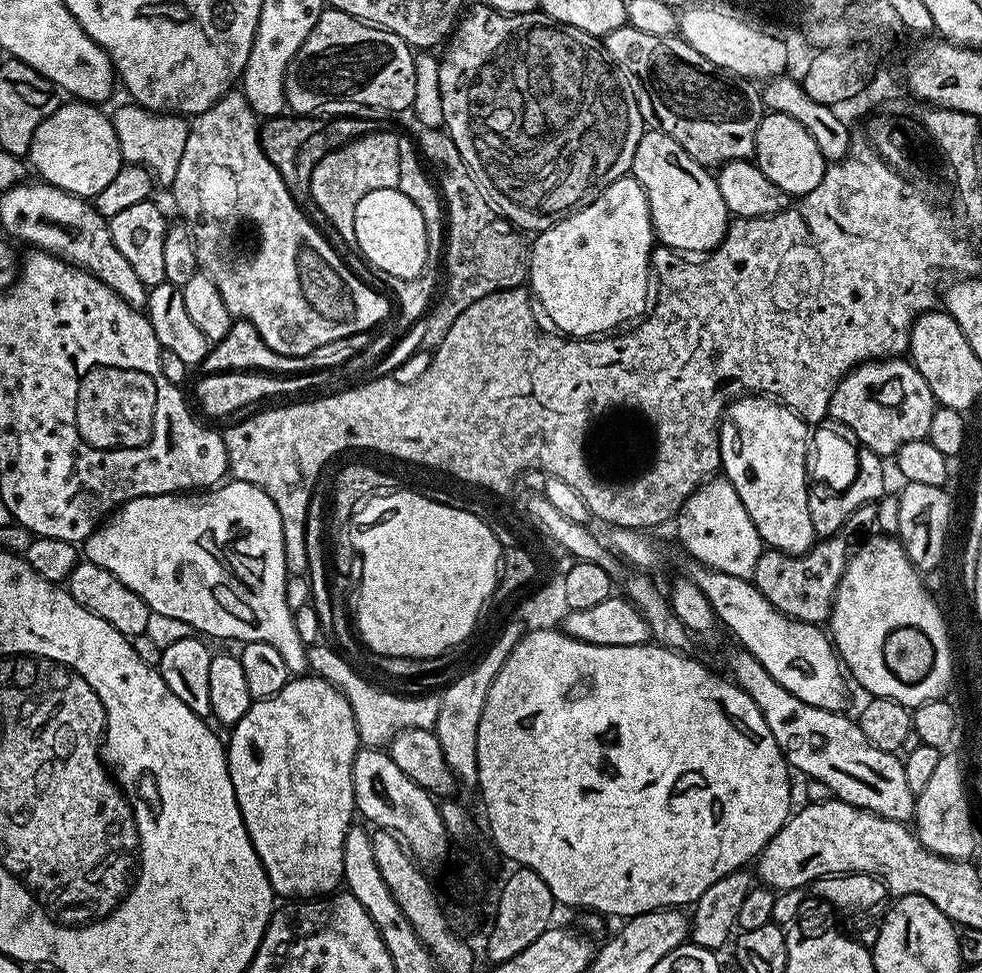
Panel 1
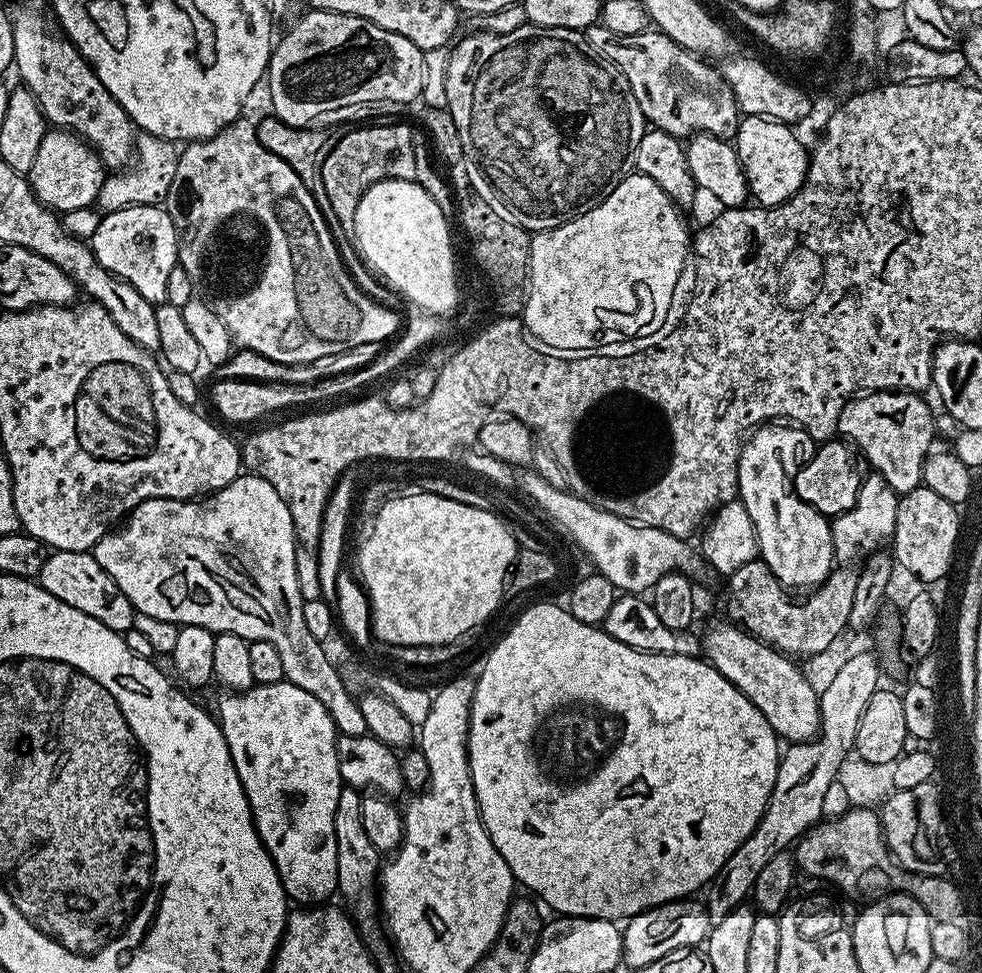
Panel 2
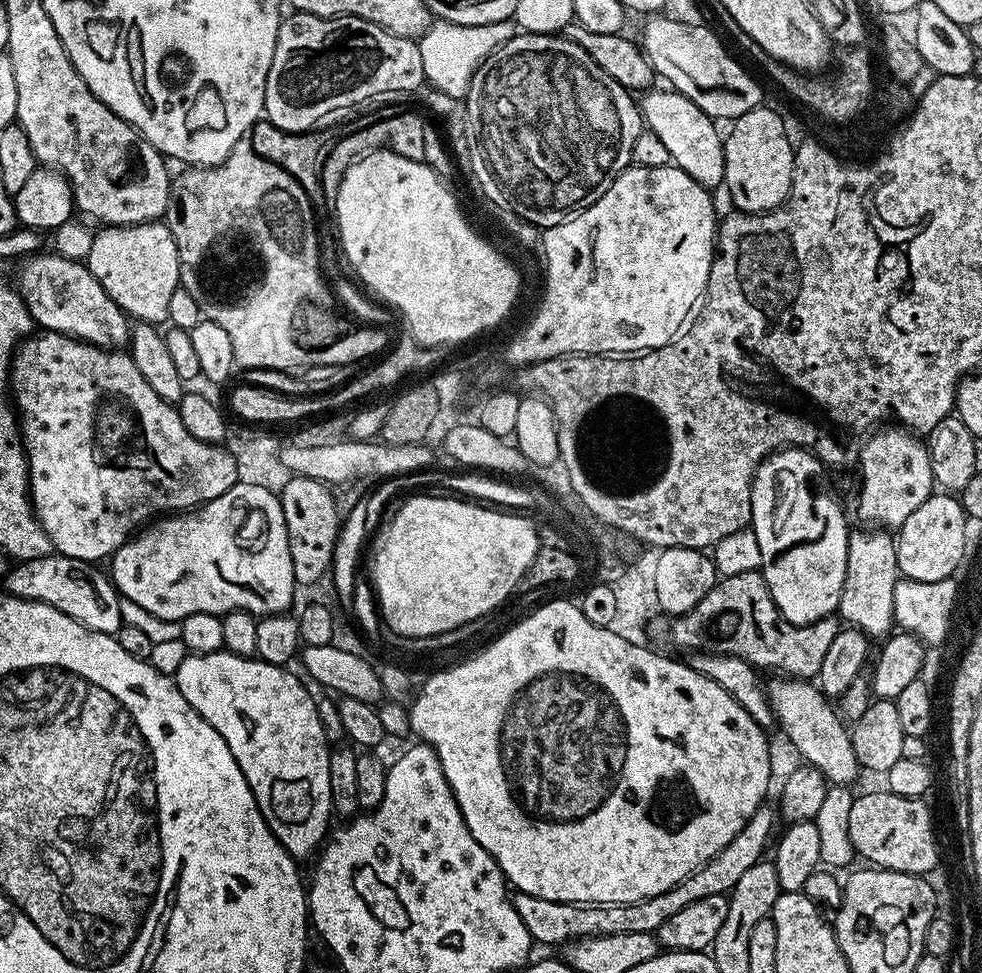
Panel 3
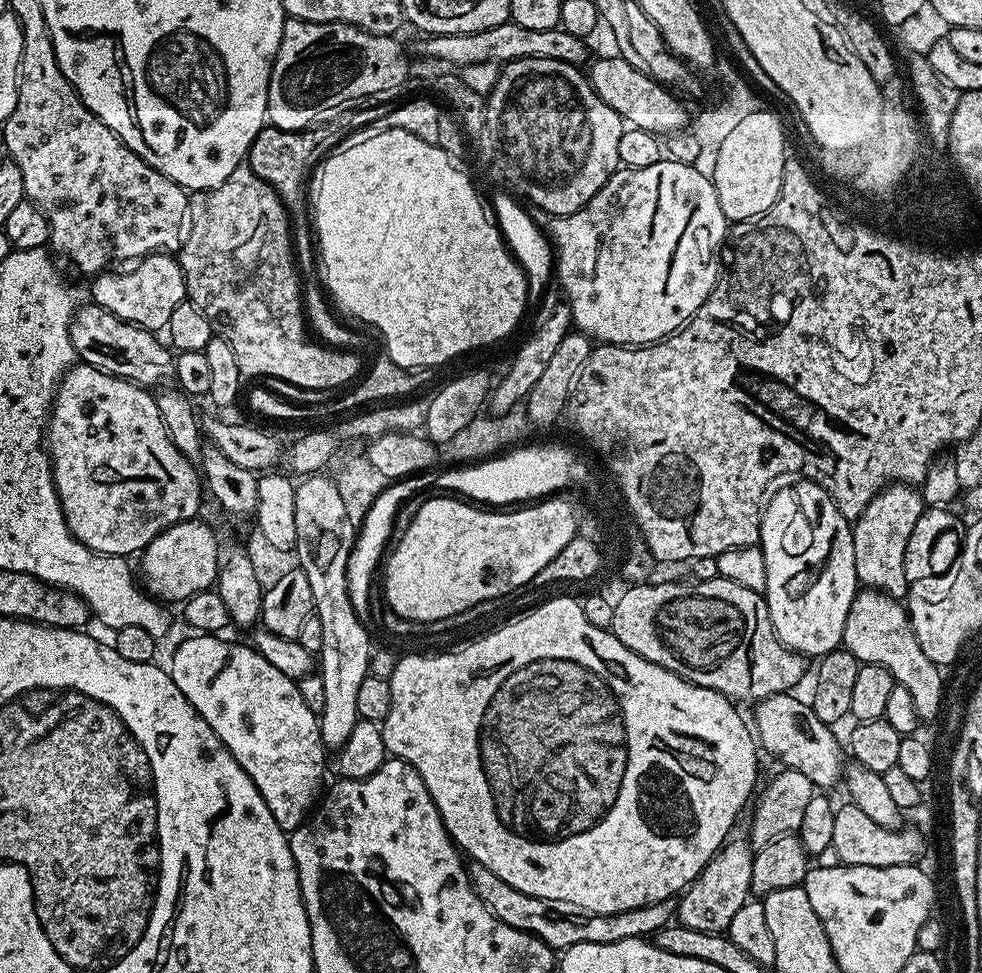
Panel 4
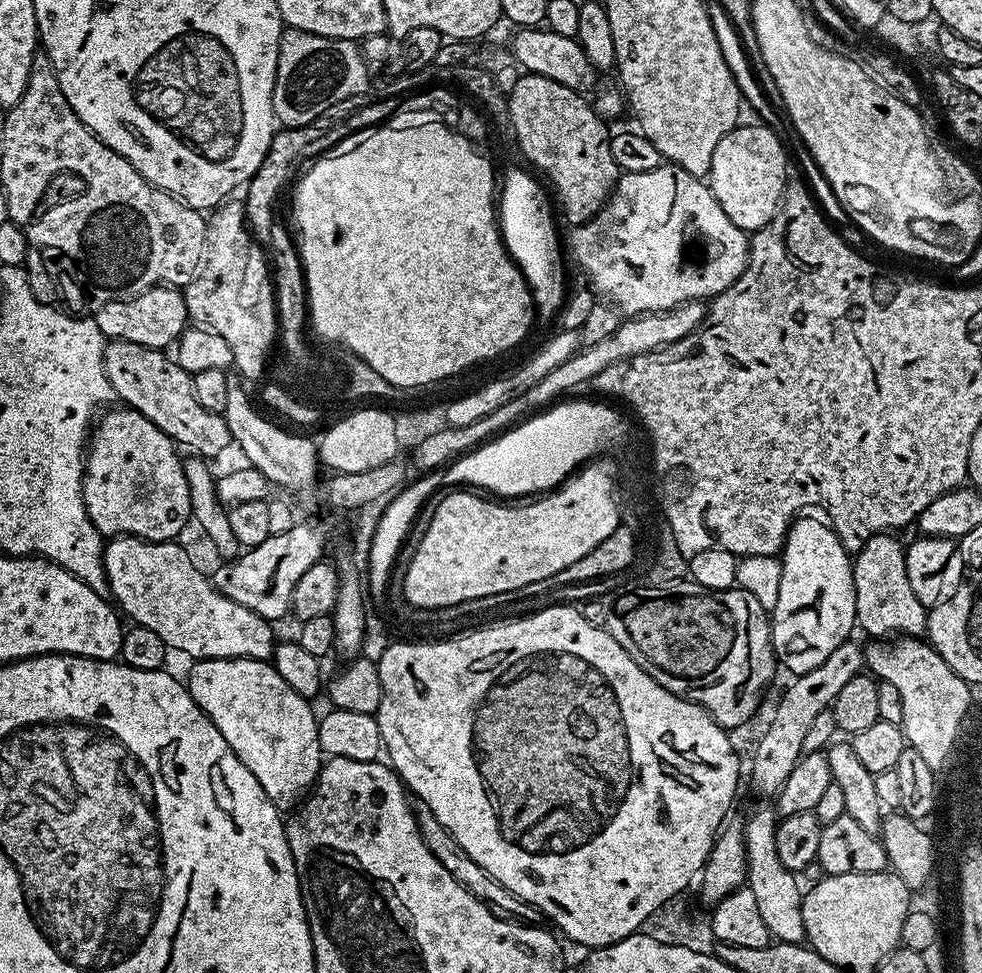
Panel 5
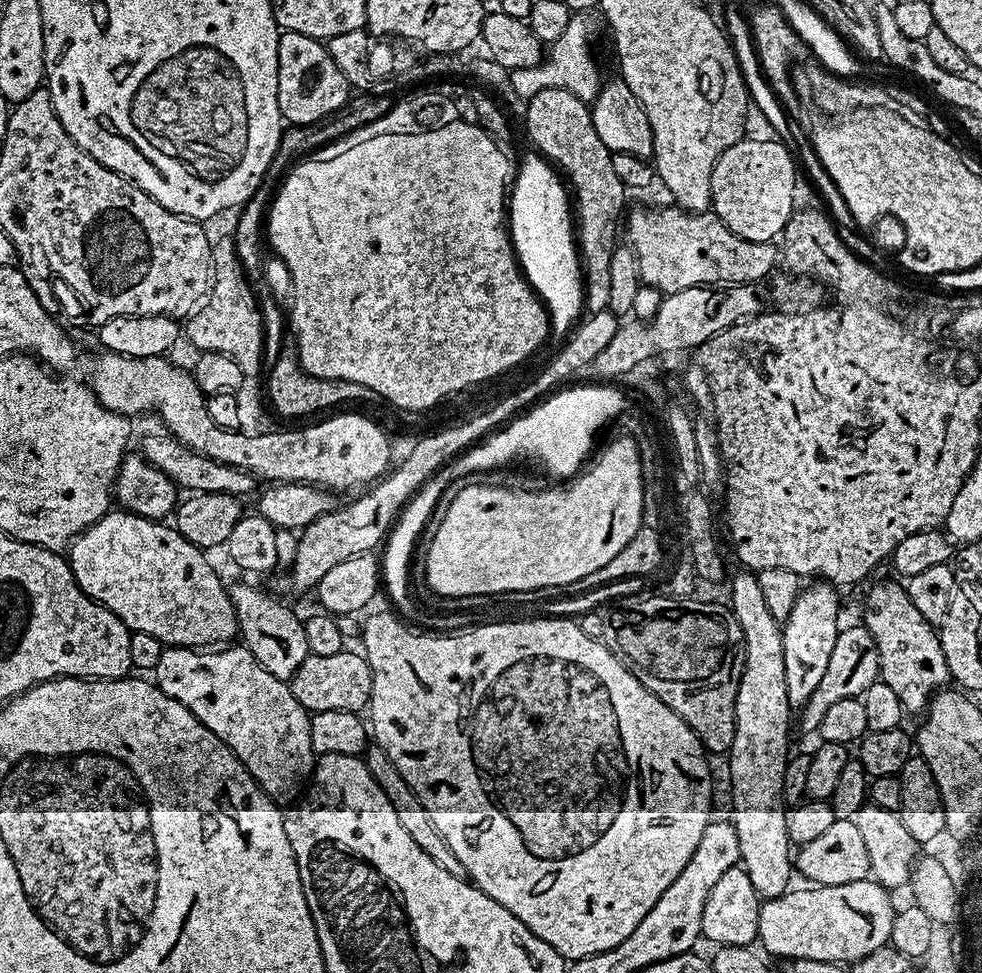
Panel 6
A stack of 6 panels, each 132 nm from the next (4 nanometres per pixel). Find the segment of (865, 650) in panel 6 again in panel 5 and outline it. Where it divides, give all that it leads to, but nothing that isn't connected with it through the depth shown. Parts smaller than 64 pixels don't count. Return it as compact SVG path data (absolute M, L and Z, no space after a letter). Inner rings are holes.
M852 638L845 640L838 650L834 650L834 654L830 654L830 658L826 658L826 662L822 662L822 666L814 666L814 670L795 677L791 681L793 684L781 694L772 712L772 721L752 752L752 788L758 795L775 797L786 778L790 778L790 770L794 770L801 756L805 755L802 741L810 730L810 722L814 722L817 714L826 711L835 702L835 696L842 686L865 667L864 648L854 641Z

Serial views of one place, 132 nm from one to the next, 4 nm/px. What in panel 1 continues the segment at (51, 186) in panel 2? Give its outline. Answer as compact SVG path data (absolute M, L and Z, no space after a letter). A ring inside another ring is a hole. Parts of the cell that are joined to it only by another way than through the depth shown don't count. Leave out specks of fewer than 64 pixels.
M78 99L68 103L57 103L54 114L34 130L26 160L43 183L58 186L75 196L94 198L114 182L125 163L124 155L118 146L118 134L114 134L112 117L103 112L103 107Z

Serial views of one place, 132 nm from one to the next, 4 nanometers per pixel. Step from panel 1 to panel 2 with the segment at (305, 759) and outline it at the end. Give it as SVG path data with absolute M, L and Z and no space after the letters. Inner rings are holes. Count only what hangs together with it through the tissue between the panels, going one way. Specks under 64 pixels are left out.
M282 679L273 684L256 684L247 688L244 692L229 691L228 696L220 700L220 712L218 711L218 723L222 734L226 738L226 746L230 750L230 758L238 770L238 778L244 787L244 793L248 799L248 804L252 808L252 820L256 824L256 829L260 835L260 841L266 846L266 850L271 854L274 866L280 875L280 881L284 887L284 892L288 895L289 901L300 906L320 906L338 892L336 879L338 878L338 854L336 853L336 843L334 842L334 814L338 810L338 794L342 787L340 779L340 759L336 753L337 730L336 723L330 718L326 706L314 698L314 694L306 694L306 690L299 686L289 684Z

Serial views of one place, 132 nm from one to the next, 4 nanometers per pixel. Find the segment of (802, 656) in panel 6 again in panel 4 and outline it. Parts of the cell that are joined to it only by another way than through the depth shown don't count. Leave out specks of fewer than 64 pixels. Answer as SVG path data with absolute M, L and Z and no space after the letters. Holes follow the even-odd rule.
M801 479L799 483L800 485L797 488L792 488L789 492L782 493L777 500L769 499L762 508L760 542L758 545L766 558L766 586L764 587L762 595L764 601L768 604L770 622L776 631L776 638L781 640L792 652L799 652L805 658L819 658L828 655L829 652L837 651L841 647L844 639L846 614L850 614L850 606L854 602L858 591L856 567L854 566L854 538L852 537L852 524L840 513L836 503L828 495L828 491L821 484L813 484L811 480Z

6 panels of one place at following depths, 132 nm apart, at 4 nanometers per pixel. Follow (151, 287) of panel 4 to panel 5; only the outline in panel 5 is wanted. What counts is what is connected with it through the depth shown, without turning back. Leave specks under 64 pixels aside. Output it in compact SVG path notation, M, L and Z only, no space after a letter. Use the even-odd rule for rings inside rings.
M157 286L129 300L101 304L94 319L108 340L138 342L138 346L161 350L171 349L190 324L183 291L176 286Z

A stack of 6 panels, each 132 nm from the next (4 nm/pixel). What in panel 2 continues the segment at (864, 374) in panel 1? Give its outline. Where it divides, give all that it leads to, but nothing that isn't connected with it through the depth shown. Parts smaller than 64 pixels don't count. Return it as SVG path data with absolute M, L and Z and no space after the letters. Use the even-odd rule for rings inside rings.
M899 390L865 392L849 399L838 418L837 433L855 445L859 455L872 463L871 471L882 474L898 494L921 487L924 457L934 448L934 412L928 409L924 398Z

